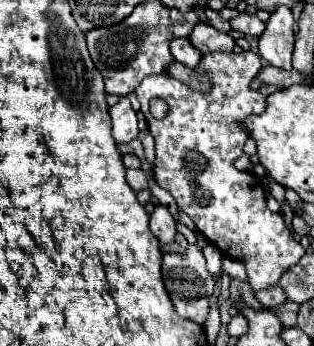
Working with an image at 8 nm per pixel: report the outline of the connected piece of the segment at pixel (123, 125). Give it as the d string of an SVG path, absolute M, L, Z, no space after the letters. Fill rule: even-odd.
M121 97L119 103L109 109L109 113L111 113L111 119L113 119L113 139L119 145L129 143L131 139L135 139L139 135L137 115L135 115L127 97Z

